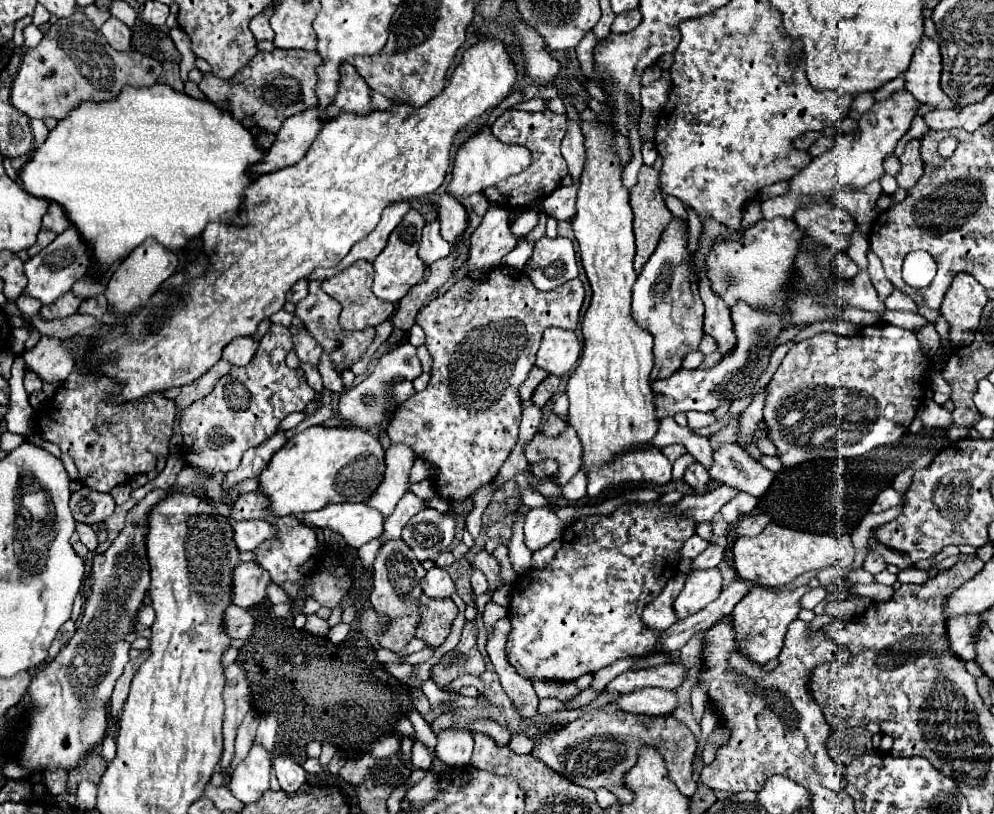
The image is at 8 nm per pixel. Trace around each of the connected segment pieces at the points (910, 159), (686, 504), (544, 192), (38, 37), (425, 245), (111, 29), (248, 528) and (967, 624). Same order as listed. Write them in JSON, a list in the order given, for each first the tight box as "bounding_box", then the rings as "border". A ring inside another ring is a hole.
[{"bounding_box":[896,139,924,189],"border":[[[912,139],[906,143],[906,151],[900,157],[902,169],[896,175],[896,181],[902,189],[912,189],[920,175],[924,173],[924,161],[920,157],[920,139]]]},{"bounding_box":[676,485,738,523],"border":[[[718,485],[716,489],[708,491],[706,495],[686,495],[682,501],[676,503],[676,513],[682,513],[686,517],[692,517],[696,523],[700,521],[710,521],[720,507],[724,507],[724,503],[728,503],[730,499],[734,499],[738,493],[736,487],[728,487],[728,485]]]},{"bounding_box":[484,110,568,209],"border":[[[550,110],[538,111],[538,113],[504,111],[492,125],[494,137],[498,141],[502,141],[502,143],[528,147],[528,151],[532,151],[532,163],[520,175],[508,177],[508,179],[500,181],[496,187],[488,187],[488,191],[484,191],[486,199],[490,203],[500,203],[500,205],[520,209],[520,207],[526,207],[532,201],[548,197],[568,173],[566,171],[566,161],[564,161],[564,157],[560,153],[560,143],[562,143],[566,131],[568,131],[566,113],[558,115],[558,113],[552,113]]]},{"bounding_box":[24,25,42,47],"border":[[[30,25],[30,27],[24,31],[24,35],[26,35],[26,41],[24,41],[26,47],[34,47],[34,45],[38,45],[38,43],[42,41],[42,33],[40,33],[40,29],[38,29],[36,25]]]},{"bounding_box":[418,221,450,265],"border":[[[438,221],[428,223],[422,231],[422,243],[420,243],[420,249],[418,249],[420,259],[426,265],[432,265],[434,261],[444,259],[448,253],[450,253],[450,243],[444,241],[442,235],[440,235],[440,223]]]},{"bounding_box":[100,17,130,51],"border":[[[110,17],[100,31],[116,51],[130,51],[130,29],[120,19]]]},{"bounding_box":[234,521,276,551],"border":[[[234,521],[234,539],[236,539],[236,549],[242,551],[252,551],[266,539],[272,539],[276,535],[276,529],[264,521]]]},{"bounding_box":[946,615,978,661],"border":[[[962,615],[962,617],[950,617],[946,621],[948,627],[948,641],[952,647],[952,653],[962,661],[972,661],[974,651],[974,631],[978,629],[978,615]]]}]

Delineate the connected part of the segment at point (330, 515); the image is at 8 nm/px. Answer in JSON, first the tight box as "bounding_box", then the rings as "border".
{"bounding_box":[304,503,386,549],"border":[[[340,503],[328,505],[320,511],[304,513],[304,521],[312,527],[332,529],[340,533],[350,547],[360,549],[370,539],[380,537],[386,517],[366,503]]]}

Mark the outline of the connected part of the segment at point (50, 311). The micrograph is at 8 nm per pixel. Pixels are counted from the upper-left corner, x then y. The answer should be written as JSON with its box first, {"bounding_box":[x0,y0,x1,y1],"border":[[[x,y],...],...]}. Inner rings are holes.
{"bounding_box":[40,291,84,319],"border":[[[68,291],[68,293],[64,293],[60,299],[56,299],[56,303],[52,303],[52,305],[42,305],[40,315],[44,315],[46,319],[66,317],[66,315],[76,313],[82,301],[84,301],[84,299],[80,299],[78,295],[74,295],[72,291]]]}

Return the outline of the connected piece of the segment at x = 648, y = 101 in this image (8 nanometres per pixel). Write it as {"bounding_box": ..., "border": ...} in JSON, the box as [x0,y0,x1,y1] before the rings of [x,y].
{"bounding_box":[640,79,670,111],"border":[[[656,79],[650,85],[642,85],[640,89],[640,103],[642,109],[648,111],[662,111],[666,99],[670,93],[670,81],[666,79]]]}

